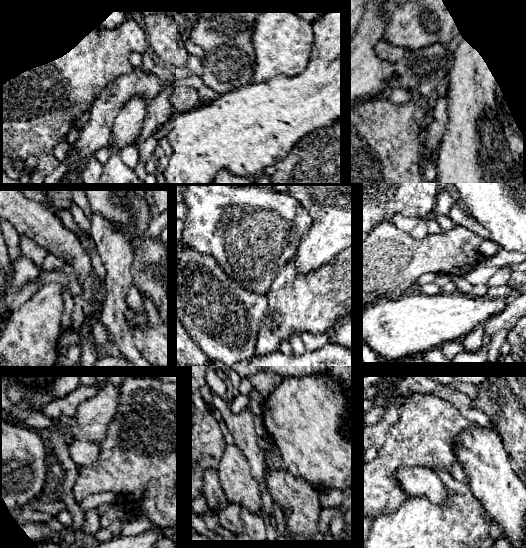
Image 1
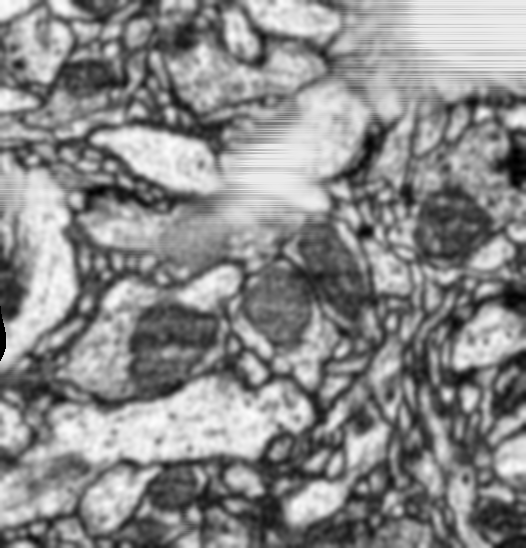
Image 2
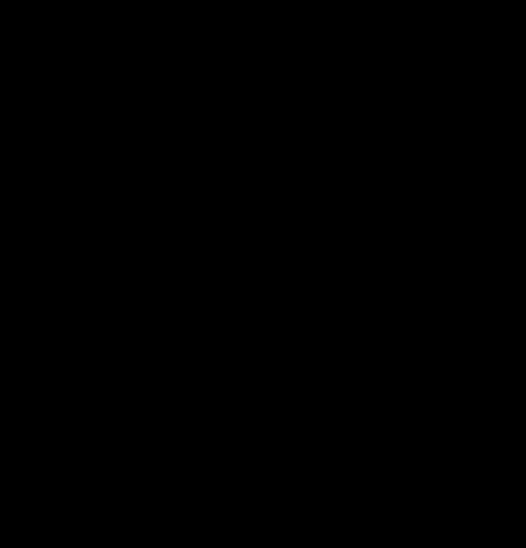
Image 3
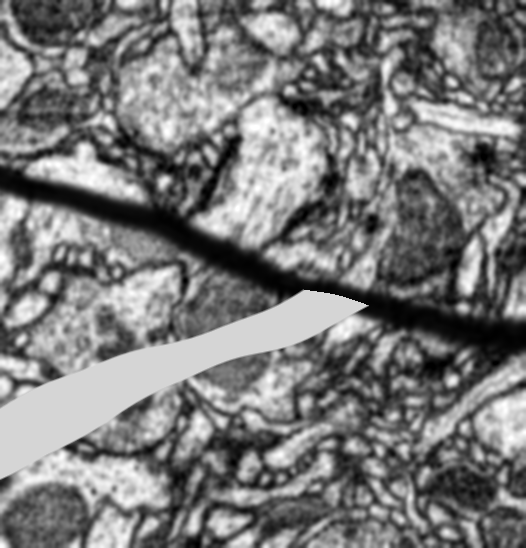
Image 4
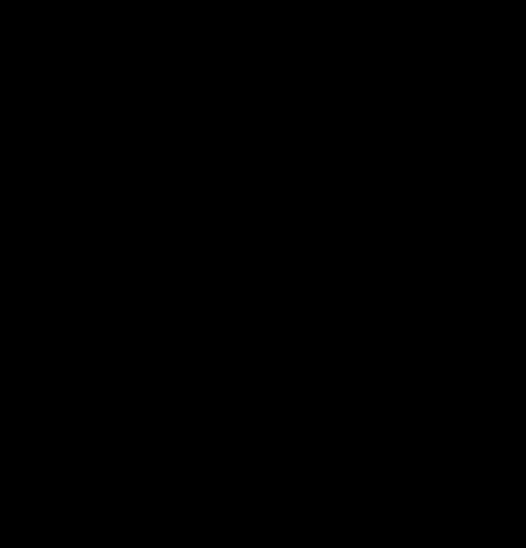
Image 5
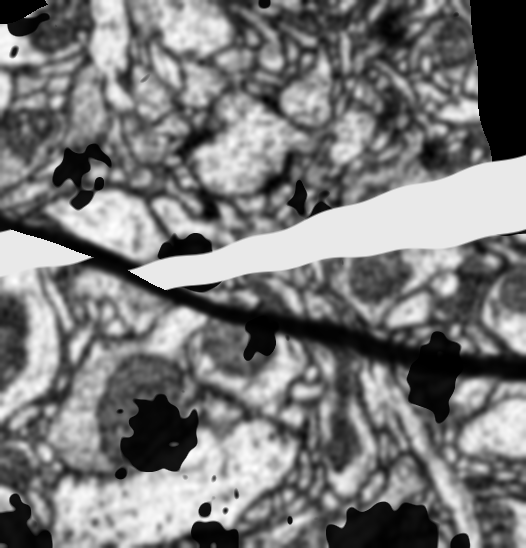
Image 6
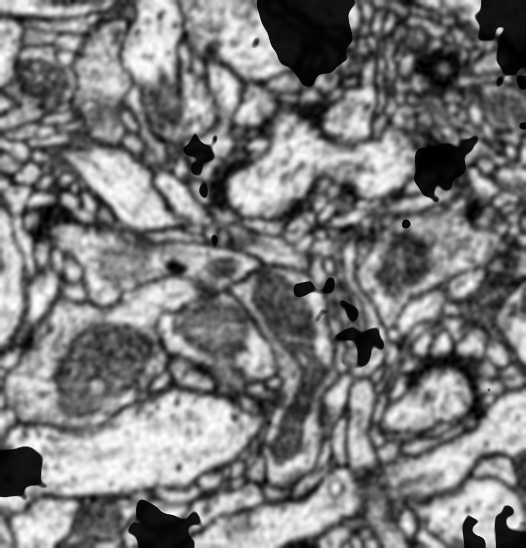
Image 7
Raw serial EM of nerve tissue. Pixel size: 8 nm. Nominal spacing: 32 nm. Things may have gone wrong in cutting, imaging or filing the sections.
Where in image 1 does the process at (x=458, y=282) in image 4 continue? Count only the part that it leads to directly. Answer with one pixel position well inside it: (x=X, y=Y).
(x=91, y=419)

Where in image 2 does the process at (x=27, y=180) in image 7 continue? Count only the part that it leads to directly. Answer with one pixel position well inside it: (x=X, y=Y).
(x=85, y=166)

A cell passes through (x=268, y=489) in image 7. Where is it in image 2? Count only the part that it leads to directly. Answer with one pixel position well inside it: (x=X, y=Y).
(x=336, y=466)

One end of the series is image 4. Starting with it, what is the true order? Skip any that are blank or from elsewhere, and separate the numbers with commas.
4, 2, 1, 6, 7

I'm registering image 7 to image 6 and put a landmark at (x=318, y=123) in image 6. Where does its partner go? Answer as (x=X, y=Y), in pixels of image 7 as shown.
(x=353, y=146)

